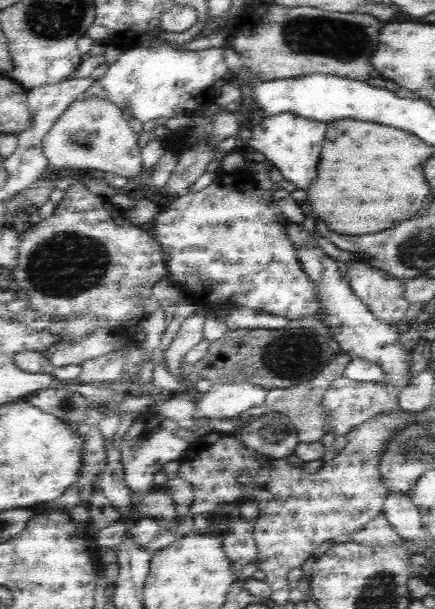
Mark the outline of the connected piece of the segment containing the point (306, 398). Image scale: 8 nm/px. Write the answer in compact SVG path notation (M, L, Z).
M337 353L329 362L327 366L315 376L312 380L293 384L289 388L276 388L267 392L267 398L259 408L250 408L247 412L239 414L239 420L242 423L251 422L251 420L261 416L261 410L281 411L294 424L296 435L299 443L313 443L326 433L323 423L322 414L320 414L319 403L321 397L327 387L333 380L344 377L344 373L348 370L347 366L350 364L351 357L349 354Z

